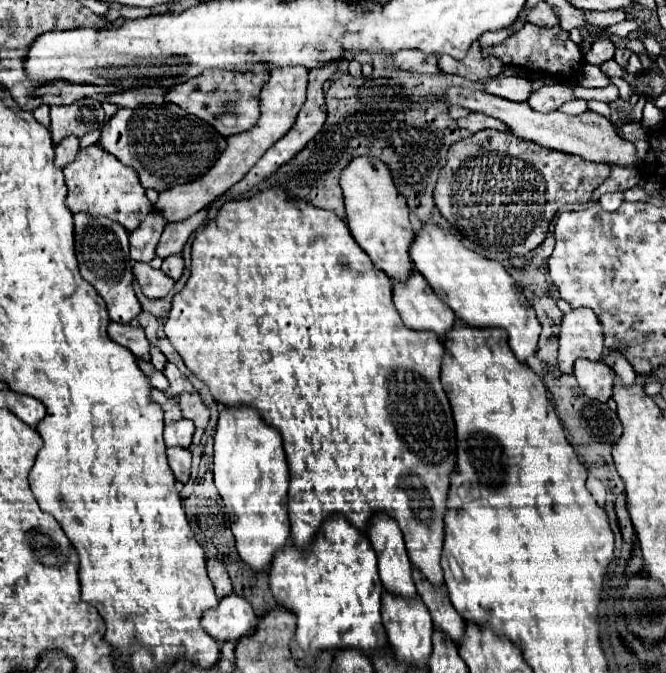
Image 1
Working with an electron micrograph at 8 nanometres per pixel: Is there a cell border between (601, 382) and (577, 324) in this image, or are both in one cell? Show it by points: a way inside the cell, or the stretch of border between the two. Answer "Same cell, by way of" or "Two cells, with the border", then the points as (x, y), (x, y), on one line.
Two cells, with the border (573, 375), (573, 369), (576, 360), (584, 359), (591, 360), (592, 362), (601, 361)

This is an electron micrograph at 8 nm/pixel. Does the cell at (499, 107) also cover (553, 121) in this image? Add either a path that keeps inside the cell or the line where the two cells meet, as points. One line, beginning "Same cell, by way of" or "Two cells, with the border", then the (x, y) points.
Same cell, by way of (526, 115)

